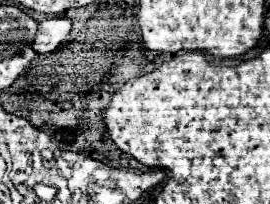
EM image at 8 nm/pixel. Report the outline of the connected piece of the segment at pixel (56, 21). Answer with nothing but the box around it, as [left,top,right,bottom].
[33,16,73,54]

